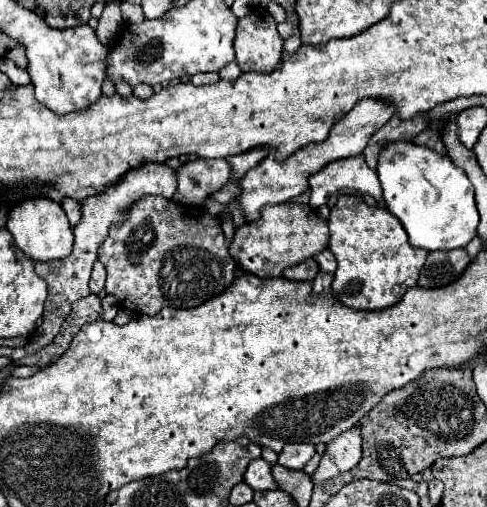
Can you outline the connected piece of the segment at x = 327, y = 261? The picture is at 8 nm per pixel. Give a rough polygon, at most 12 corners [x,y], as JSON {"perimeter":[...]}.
{"perimeter":[[330,249],[314,257],[318,267],[326,273],[336,271],[336,259]]}

